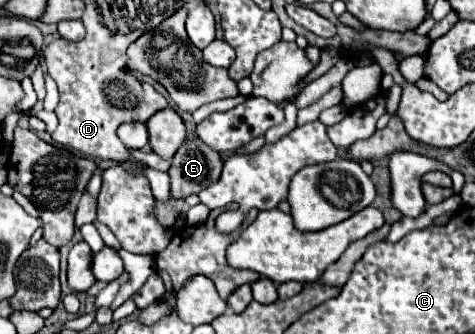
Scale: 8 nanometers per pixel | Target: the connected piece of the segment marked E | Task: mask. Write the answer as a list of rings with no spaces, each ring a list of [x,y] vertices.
[[[186,138],[184,144],[172,158],[168,170],[172,182],[172,196],[186,198],[208,188],[212,182],[218,182],[224,160],[216,150],[204,146],[200,138]]]

